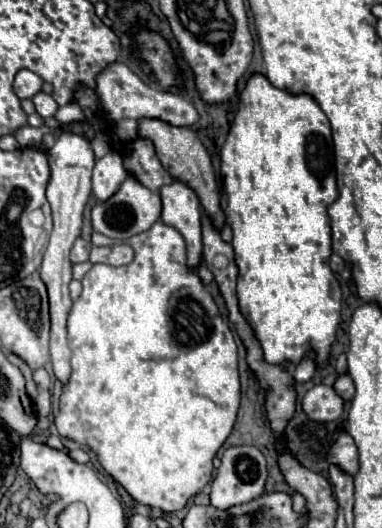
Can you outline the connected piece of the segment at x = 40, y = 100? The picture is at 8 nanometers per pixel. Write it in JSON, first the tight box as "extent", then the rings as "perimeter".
{"extent":[33,91,59,119],"perimeter":[[[39,91],[39,93],[33,97],[33,103],[35,103],[35,107],[37,107],[37,113],[39,113],[43,119],[53,117],[55,111],[57,111],[57,107],[59,107],[59,105],[55,103],[55,99],[53,99],[51,95],[43,93],[43,91]]]}

